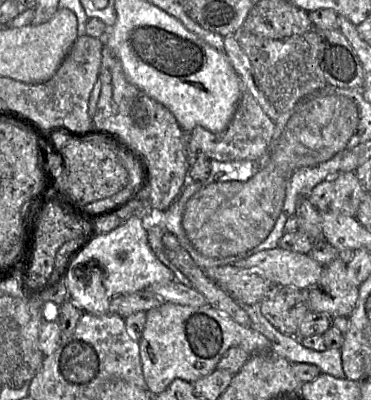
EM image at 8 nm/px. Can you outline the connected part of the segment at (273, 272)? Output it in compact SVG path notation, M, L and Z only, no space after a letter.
M279 247L257 252L231 264L261 273L279 286L299 289L309 289L315 285L323 270L323 266L308 254Z

